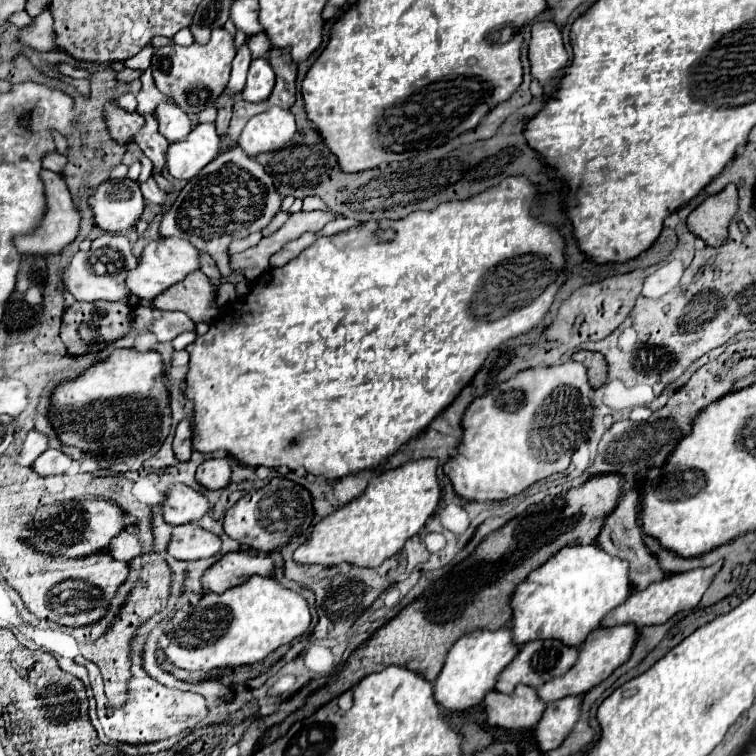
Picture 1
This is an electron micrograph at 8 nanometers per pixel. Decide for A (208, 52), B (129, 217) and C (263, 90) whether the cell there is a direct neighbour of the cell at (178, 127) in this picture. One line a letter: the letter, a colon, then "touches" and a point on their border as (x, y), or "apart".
A: touches (177, 106)
B: apart
C: apart

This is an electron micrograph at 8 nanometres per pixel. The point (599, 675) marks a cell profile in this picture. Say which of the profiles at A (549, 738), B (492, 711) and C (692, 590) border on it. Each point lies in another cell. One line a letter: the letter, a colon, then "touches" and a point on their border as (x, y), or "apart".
A: touches (562, 698)
B: touches (538, 696)
C: touches (620, 624)

